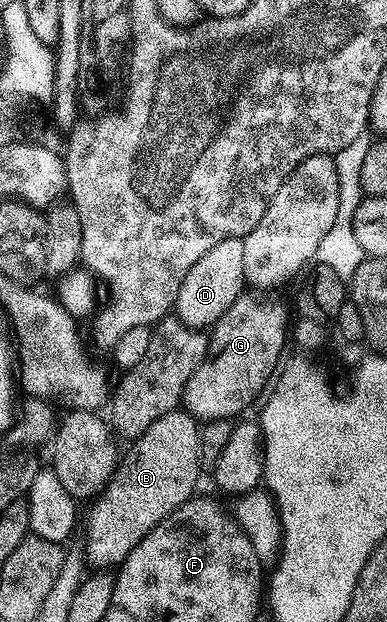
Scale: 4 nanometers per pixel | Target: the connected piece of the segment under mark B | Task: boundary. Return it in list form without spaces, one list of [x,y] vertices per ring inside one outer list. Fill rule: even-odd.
[[[178,408],[175,411],[168,412],[163,417],[156,419],[143,432],[143,434],[129,446],[129,450],[122,455],[122,458],[118,461],[118,466],[113,472],[112,478],[106,484],[104,490],[98,493],[98,496],[92,501],[93,506],[90,508],[87,514],[87,520],[83,522],[83,528],[85,524],[85,548],[83,547],[83,558],[86,565],[91,565],[95,570],[109,570],[113,567],[119,566],[122,561],[125,560],[127,554],[131,552],[139,544],[139,542],[146,536],[150,530],[154,529],[169,513],[173,513],[179,506],[186,503],[186,501],[192,499],[192,496],[196,493],[195,486],[199,478],[199,470],[201,470],[200,452],[198,450],[198,438],[200,436],[200,429],[198,421],[196,421],[188,412],[184,409]]]

